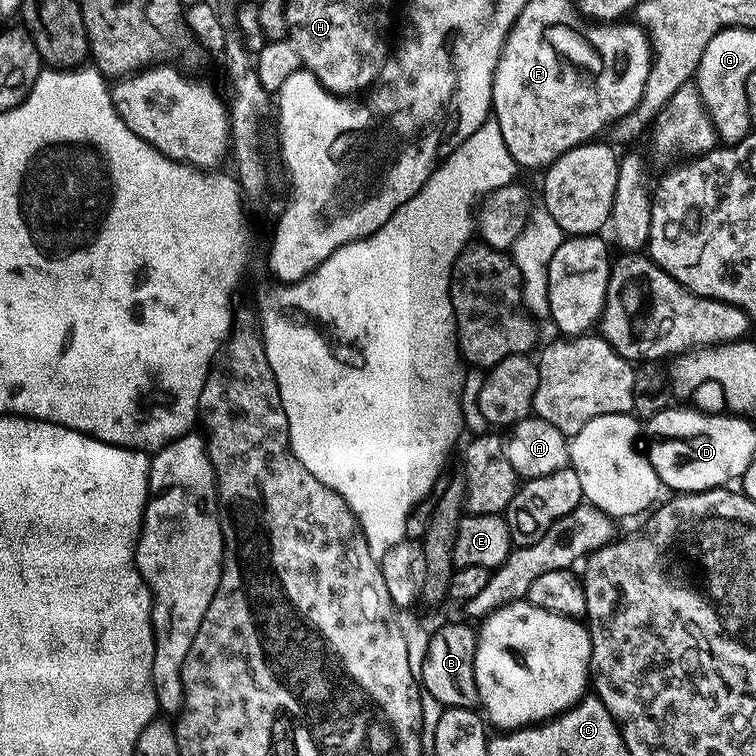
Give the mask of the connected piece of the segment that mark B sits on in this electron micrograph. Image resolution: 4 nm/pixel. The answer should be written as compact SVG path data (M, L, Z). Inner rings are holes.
M444 624L428 637L426 658L418 665L418 679L423 691L444 708L476 708L480 702L474 678L474 654L477 629L468 624Z

